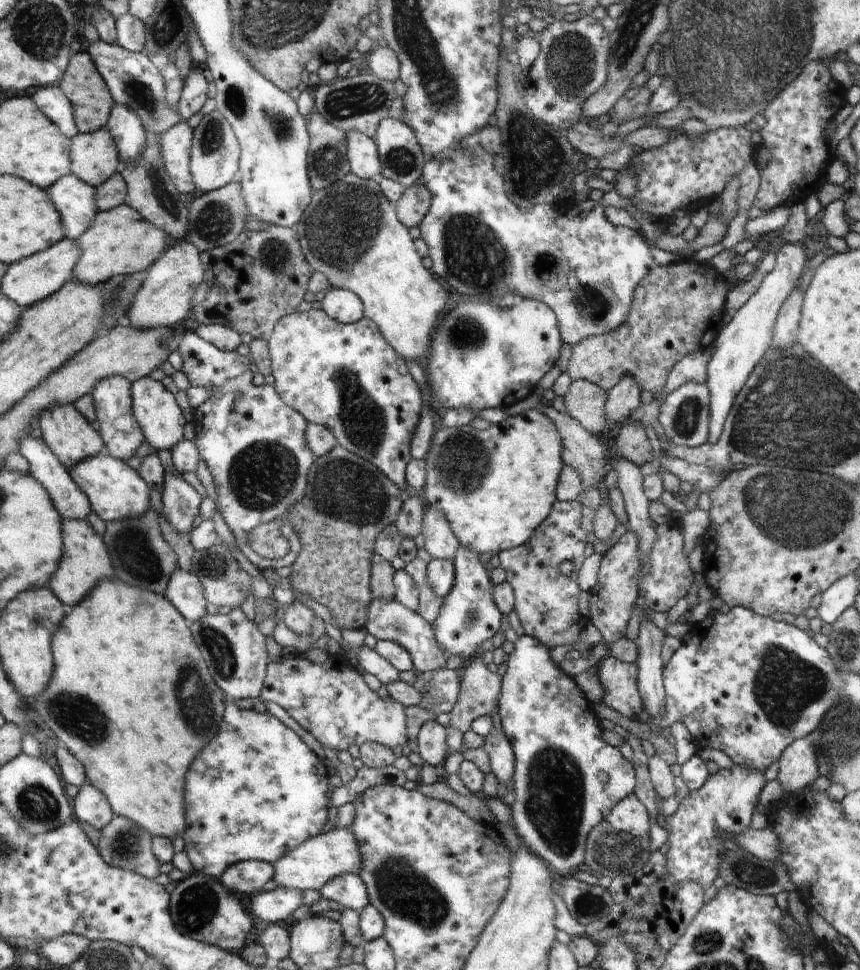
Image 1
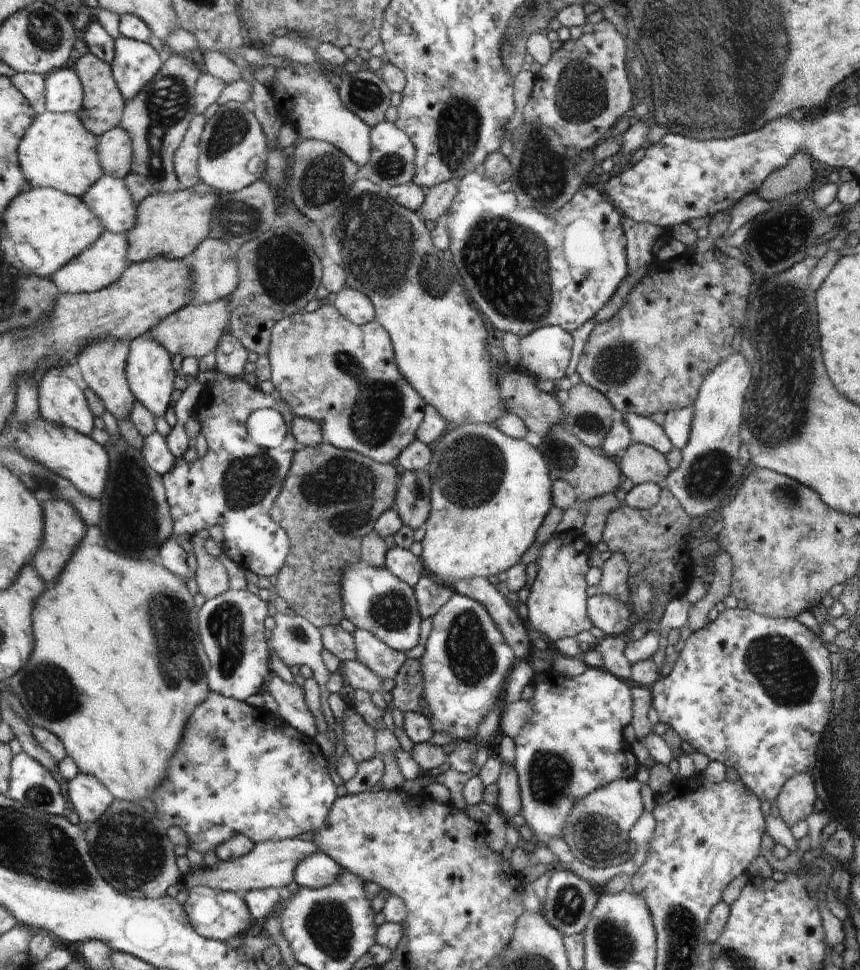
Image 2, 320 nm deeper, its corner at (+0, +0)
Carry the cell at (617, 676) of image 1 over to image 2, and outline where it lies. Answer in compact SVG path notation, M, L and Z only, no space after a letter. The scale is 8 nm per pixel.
M606 636L602 642L594 645L594 649L601 654L603 668L611 671L618 678L624 678L625 681L631 678L632 661L628 660L625 654L626 648L631 645L627 644L623 637Z

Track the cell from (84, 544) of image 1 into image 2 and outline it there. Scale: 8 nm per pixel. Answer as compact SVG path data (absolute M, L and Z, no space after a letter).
M63 500L46 501L42 504L44 517L44 532L42 544L36 550L30 562L36 570L43 575L44 580L49 583L58 581L58 578L64 573L64 568L68 566L72 556L76 554L76 546L80 546L84 541L84 532L87 532L86 524L82 524L81 514L78 514L71 503Z

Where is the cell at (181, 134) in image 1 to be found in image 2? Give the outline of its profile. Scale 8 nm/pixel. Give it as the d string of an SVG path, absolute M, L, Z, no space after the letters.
M194 115L189 122L186 136L174 156L175 173L183 188L194 188L200 180L199 177L199 142L202 140L207 119L204 115Z

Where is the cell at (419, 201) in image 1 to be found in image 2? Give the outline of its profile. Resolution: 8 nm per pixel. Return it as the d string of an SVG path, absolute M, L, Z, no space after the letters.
M444 181L425 190L425 203L416 213L425 220L443 220L457 193L455 181Z

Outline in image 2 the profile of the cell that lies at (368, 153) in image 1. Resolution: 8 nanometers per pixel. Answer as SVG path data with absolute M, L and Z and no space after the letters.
M286 58L283 65L276 68L275 79L268 90L274 102L273 111L277 114L283 111L285 122L298 129L300 139L332 143L344 151L352 162L363 167L370 162L372 154L371 128L342 102L338 84L334 84L330 72L326 74L313 65L302 65Z

